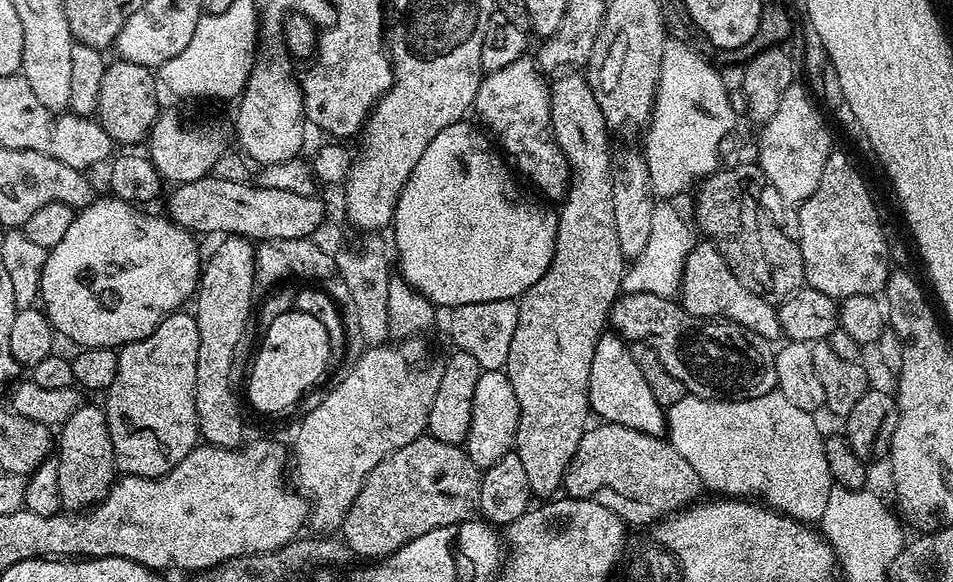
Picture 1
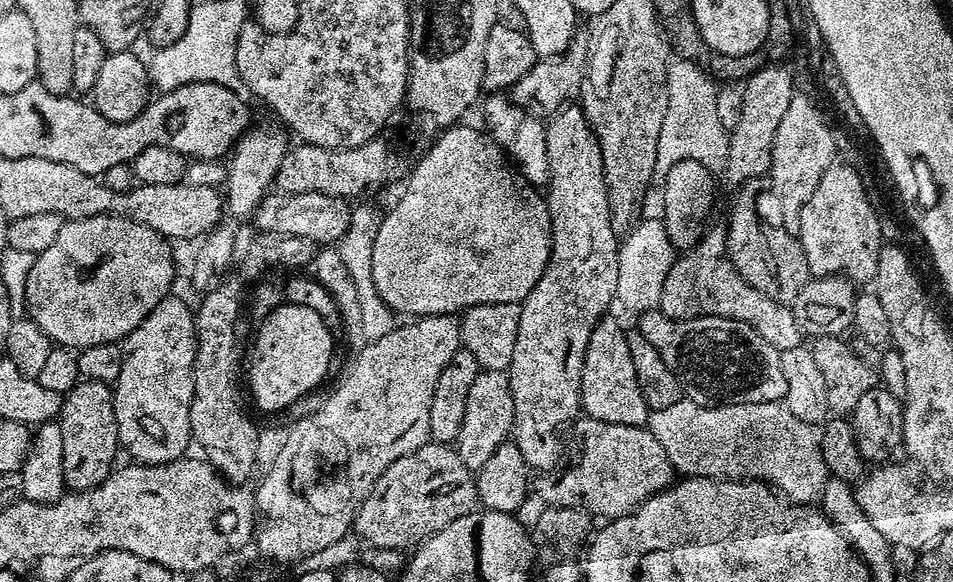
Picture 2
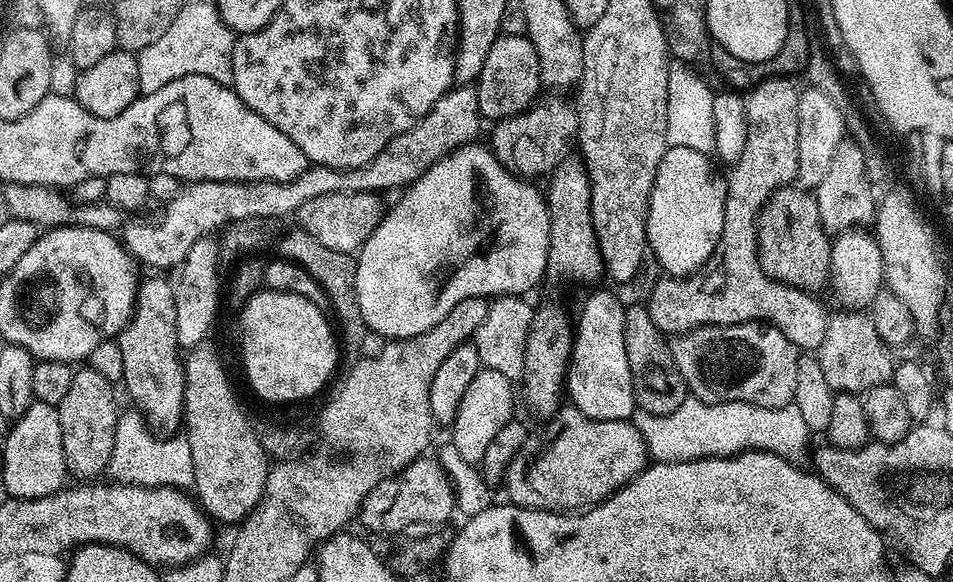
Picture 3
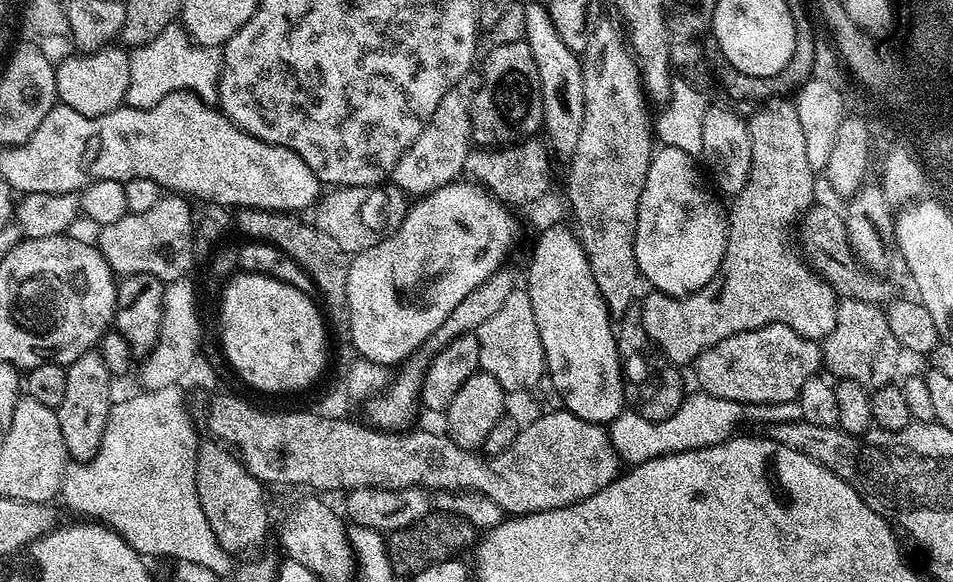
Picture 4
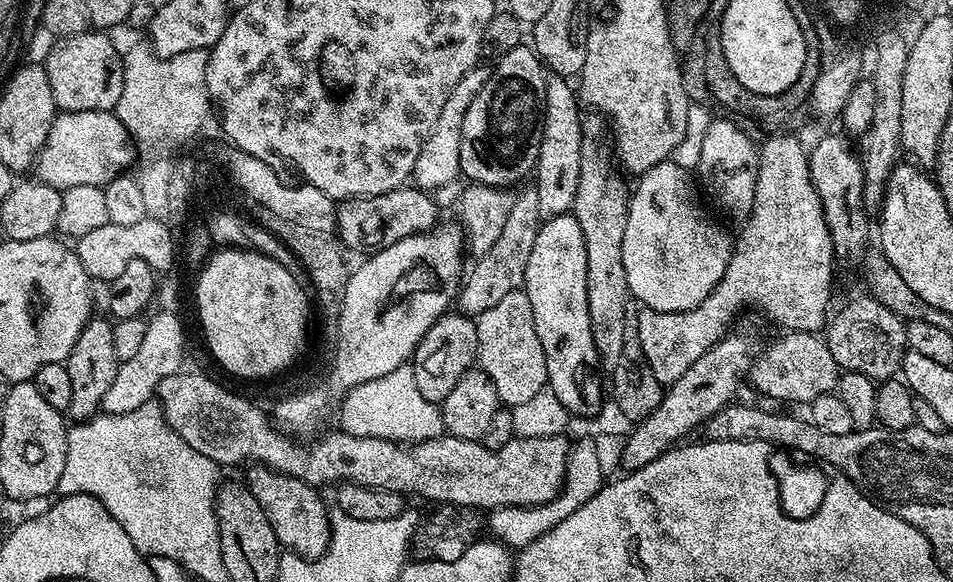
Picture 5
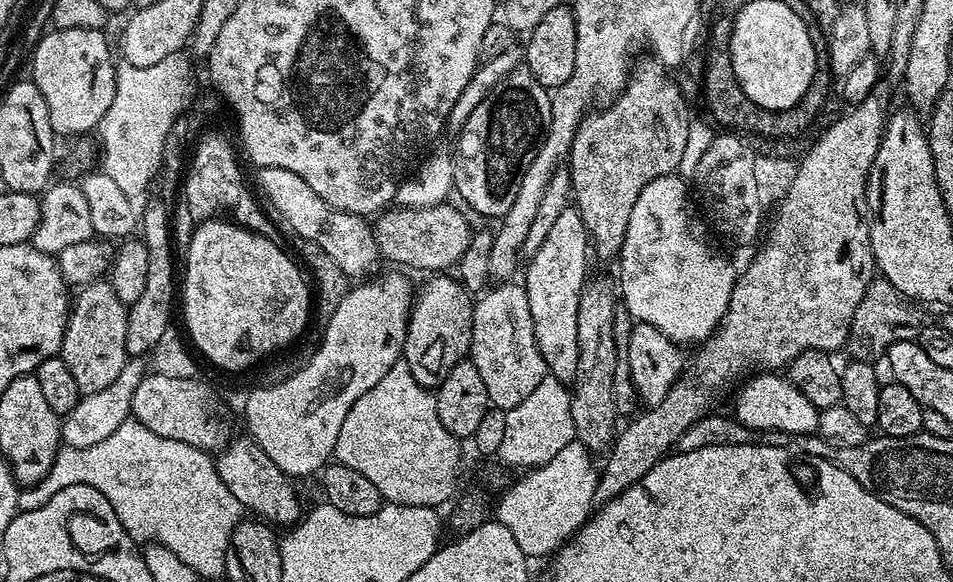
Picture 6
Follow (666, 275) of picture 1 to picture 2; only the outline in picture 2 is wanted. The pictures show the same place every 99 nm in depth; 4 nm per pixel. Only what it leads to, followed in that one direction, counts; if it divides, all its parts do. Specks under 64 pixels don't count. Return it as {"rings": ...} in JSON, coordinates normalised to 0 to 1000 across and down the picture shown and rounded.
{"rings":[[[693,375],[674,378],[662,393],[663,405],[654,407],[648,443],[646,515],[655,521],[664,540],[679,536],[692,524],[695,491],[699,485],[699,471],[704,464],[707,445],[707,421],[701,407],[698,380]]]}

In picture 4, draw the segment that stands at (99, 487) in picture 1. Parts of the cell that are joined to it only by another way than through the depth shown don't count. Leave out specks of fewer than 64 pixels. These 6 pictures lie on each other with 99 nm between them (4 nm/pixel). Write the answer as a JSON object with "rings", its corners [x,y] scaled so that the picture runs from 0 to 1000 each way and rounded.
{"rings":[[[98,601],[86,608],[77,625],[70,627],[69,677],[65,684],[65,698],[61,698],[58,704],[61,711],[61,734],[65,739],[65,759],[69,759],[69,773],[77,792],[98,790],[103,780],[107,766],[113,713],[120,692],[118,660],[120,660],[120,648],[111,636],[111,622],[105,613],[104,603]]]}

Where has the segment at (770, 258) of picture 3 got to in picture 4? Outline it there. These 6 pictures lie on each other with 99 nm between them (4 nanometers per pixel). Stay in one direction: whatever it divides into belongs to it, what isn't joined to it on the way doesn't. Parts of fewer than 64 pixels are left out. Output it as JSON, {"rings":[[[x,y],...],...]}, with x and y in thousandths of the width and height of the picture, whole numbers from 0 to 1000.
{"rings":[[[853,354],[844,366],[842,373],[842,392],[844,385],[844,426],[843,438],[846,442],[849,455],[855,464],[863,481],[877,500],[878,510],[888,515],[903,515],[905,519],[913,519],[920,526],[928,526],[937,514],[938,503],[934,490],[928,483],[927,473],[912,467],[906,454],[898,443],[897,433],[894,431],[894,421],[890,418],[890,404],[888,402],[888,388],[886,387],[886,373],[880,363],[876,364],[873,357],[859,357]]]}

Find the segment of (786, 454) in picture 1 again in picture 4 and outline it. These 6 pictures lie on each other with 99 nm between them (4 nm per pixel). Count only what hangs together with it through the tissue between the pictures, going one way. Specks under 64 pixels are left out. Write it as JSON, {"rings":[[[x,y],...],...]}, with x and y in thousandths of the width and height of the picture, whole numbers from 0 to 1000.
{"rings":[[[733,670],[727,674],[727,680],[726,675],[719,679],[711,704],[707,704],[707,711],[703,711],[703,718],[698,722],[679,722],[674,718],[674,711],[662,704],[651,708],[642,720],[641,729],[637,730],[638,751],[656,799],[666,801],[692,784],[756,763],[775,737],[772,734],[780,725],[781,715],[785,722],[794,722],[803,732],[841,720],[839,698],[835,691],[780,696],[747,680],[743,674]]]}

